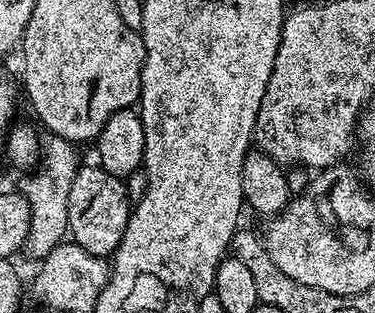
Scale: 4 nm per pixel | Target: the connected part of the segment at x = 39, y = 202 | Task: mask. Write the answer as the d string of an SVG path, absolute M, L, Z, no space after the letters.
M46 133L41 138L40 164L29 175L23 176L20 192L28 199L30 226L24 253L41 263L57 245L67 240L70 232L68 223L68 191L72 191L72 179L76 179L80 168L75 142L55 133Z

